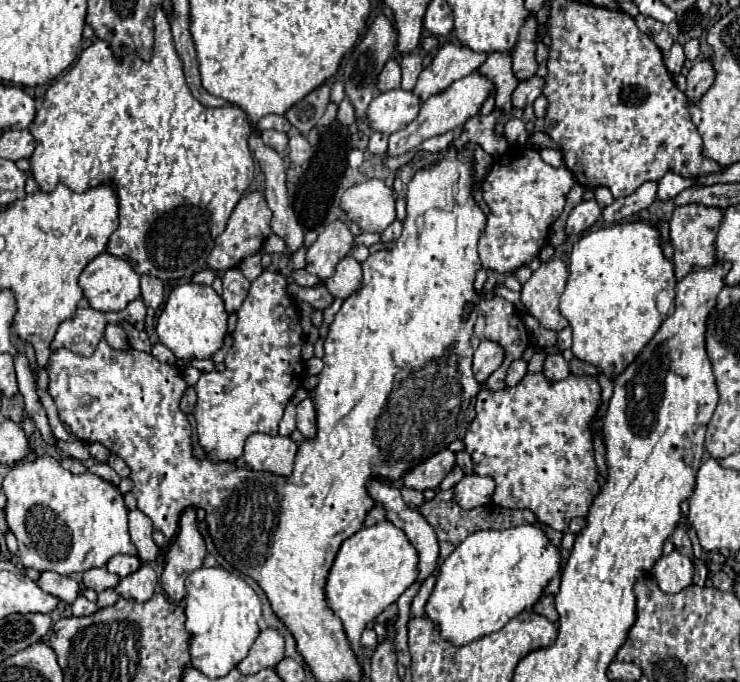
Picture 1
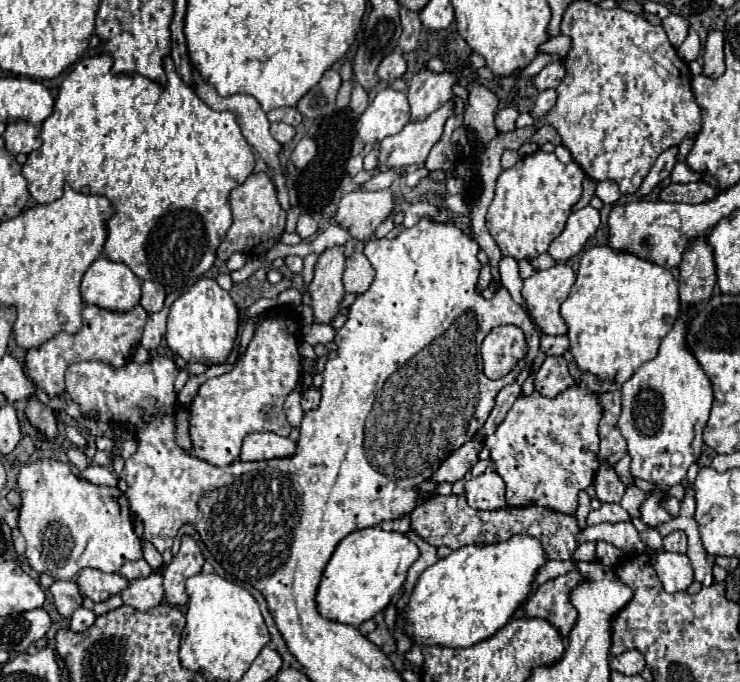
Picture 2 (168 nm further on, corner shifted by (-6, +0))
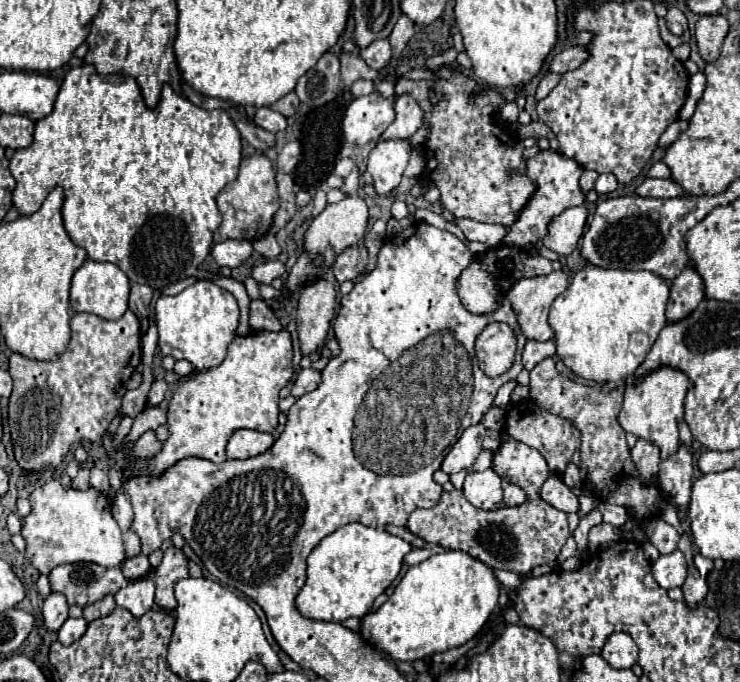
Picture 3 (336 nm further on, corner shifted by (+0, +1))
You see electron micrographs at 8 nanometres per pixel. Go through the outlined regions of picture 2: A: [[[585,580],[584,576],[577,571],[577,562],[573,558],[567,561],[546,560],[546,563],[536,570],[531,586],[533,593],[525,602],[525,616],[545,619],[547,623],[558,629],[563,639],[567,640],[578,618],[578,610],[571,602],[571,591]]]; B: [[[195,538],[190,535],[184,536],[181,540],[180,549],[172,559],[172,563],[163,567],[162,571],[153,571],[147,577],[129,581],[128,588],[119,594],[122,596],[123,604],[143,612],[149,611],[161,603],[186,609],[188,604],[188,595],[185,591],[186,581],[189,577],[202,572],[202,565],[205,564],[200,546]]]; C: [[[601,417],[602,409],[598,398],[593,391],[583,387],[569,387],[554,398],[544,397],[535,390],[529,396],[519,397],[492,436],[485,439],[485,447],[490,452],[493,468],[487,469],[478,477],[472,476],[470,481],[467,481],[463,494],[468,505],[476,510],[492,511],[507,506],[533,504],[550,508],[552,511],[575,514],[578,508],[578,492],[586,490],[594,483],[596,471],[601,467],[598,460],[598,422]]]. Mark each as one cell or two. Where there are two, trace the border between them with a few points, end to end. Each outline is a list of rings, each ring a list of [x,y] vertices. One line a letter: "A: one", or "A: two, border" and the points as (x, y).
A: two, border (576, 570), (569, 570), (549, 578), (535, 592)
B: two, border (161, 571), (163, 587), (164, 602)
C: two, border (493, 468), (505, 486), (504, 494), (507, 505)

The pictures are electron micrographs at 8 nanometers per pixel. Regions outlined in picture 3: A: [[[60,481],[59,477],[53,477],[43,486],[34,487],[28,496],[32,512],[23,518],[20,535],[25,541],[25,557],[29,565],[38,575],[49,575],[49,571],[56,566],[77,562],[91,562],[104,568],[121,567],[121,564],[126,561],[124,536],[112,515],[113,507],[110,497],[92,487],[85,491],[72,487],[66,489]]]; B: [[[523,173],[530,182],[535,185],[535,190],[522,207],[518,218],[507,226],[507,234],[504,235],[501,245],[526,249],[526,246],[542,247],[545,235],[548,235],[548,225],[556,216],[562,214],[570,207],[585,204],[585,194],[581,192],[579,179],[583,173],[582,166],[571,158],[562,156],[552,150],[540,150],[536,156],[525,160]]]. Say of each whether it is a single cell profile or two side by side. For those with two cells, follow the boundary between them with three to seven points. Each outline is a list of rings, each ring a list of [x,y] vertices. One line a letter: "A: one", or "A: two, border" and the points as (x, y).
A: one
B: one

